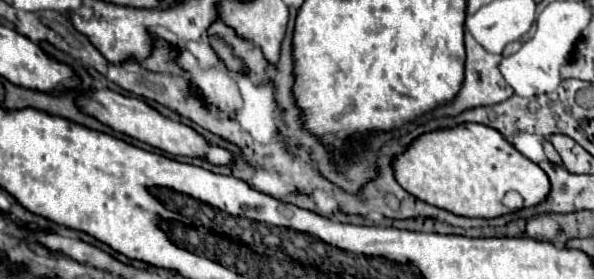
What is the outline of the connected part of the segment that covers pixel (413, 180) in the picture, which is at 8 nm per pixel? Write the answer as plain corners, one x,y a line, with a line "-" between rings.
464,123
452,129
434,129
428,131
420,137
416,137
408,149
400,155
394,157
392,161
394,167
394,177
396,181
414,197
442,207
450,213
456,215
466,215
466,217
498,217
506,213
506,207
502,205
502,197
508,191
518,191
524,199
524,205
538,205
540,201
546,199
550,191
550,181
546,173
530,159
526,159
522,153
518,153
496,129
486,127
486,125
476,125
476,123

